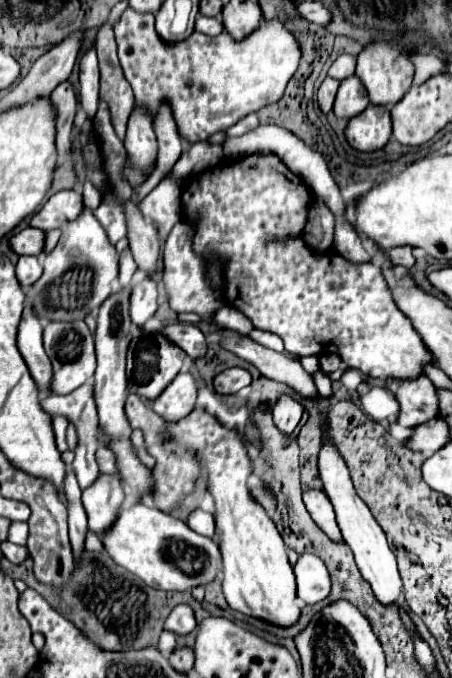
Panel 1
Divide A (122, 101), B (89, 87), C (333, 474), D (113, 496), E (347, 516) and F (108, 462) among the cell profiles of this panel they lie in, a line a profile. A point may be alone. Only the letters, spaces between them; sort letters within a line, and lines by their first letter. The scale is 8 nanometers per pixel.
A
B
C E
D
F

